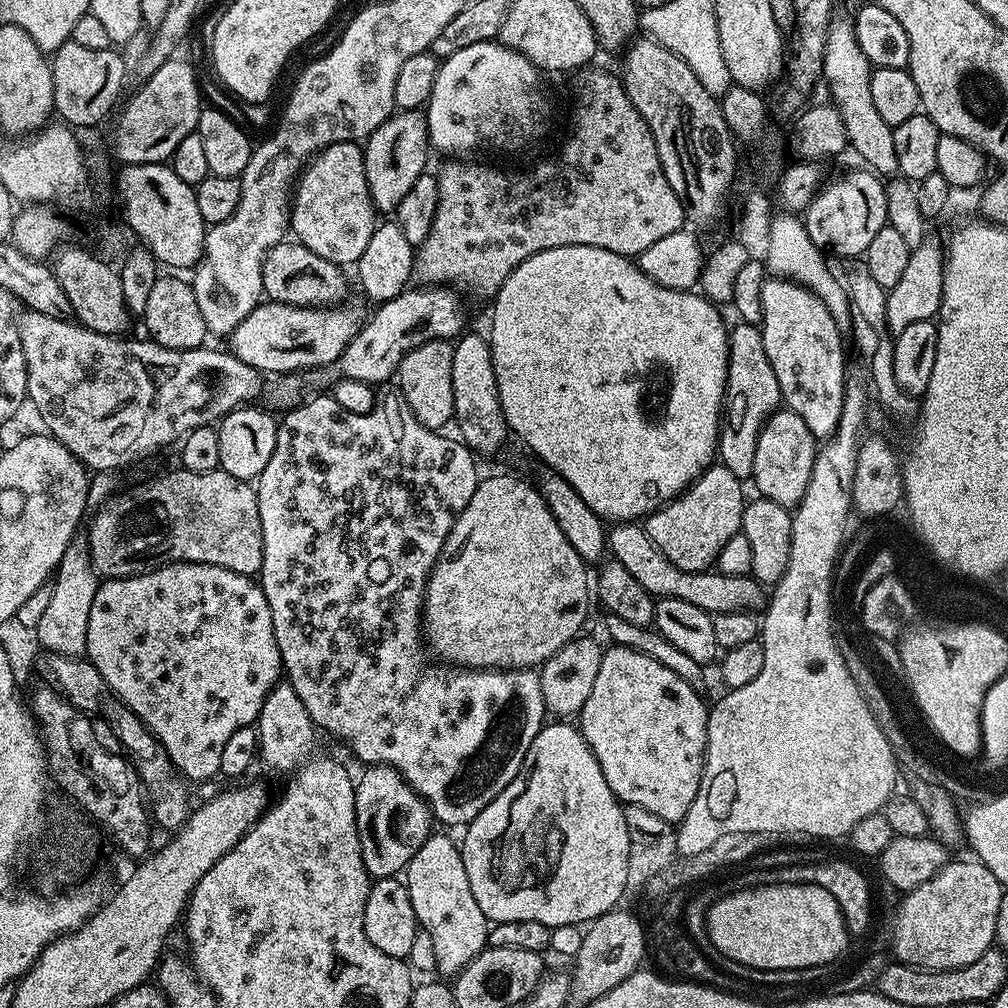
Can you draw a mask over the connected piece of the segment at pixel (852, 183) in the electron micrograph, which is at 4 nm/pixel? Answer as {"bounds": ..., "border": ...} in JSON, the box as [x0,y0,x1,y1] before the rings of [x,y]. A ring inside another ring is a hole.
{"bounds":[802,171,888,258],"border":[[[863,171],[848,172],[845,176],[838,177],[837,180],[829,179],[802,213],[804,229],[808,231],[812,241],[822,250],[827,250],[829,253],[832,251],[834,255],[844,256],[843,258],[863,257],[874,234],[878,234],[878,230],[882,230],[888,222],[885,181],[875,171]]]}

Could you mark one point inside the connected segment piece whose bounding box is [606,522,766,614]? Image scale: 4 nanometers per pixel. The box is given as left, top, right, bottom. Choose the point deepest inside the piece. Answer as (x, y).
(712, 591)

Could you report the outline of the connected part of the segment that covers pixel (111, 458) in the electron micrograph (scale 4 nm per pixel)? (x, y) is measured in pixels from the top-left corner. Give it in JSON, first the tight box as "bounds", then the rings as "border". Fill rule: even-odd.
{"bounds":[19,311,266,472],"border":[[[25,311],[19,317],[20,337],[22,338],[22,354],[26,354],[26,382],[28,383],[28,400],[36,407],[36,412],[40,415],[40,420],[45,424],[47,435],[53,436],[74,458],[82,461],[85,468],[96,472],[112,472],[115,468],[124,468],[127,464],[132,464],[135,460],[140,460],[143,456],[148,456],[151,452],[156,452],[159,448],[164,448],[167,444],[175,445],[177,441],[188,435],[193,428],[206,428],[215,425],[217,421],[233,412],[235,408],[241,407],[245,402],[252,402],[256,395],[263,393],[266,388],[265,373],[260,372],[254,366],[246,366],[230,350],[219,352],[216,348],[201,346],[190,350],[170,350],[166,346],[157,344],[151,338],[144,340],[128,340],[119,336],[107,336],[98,334],[85,328],[79,322],[73,322],[68,318],[59,316],[47,316],[41,312]]]}

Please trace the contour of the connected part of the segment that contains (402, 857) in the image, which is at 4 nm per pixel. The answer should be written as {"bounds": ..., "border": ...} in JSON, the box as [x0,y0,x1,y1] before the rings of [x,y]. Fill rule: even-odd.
{"bounds":[356,764,434,878],"border":[[[374,764],[363,769],[356,785],[356,825],[362,858],[372,878],[396,878],[407,869],[410,858],[433,835],[434,817],[427,802],[401,778],[396,769]]]}

